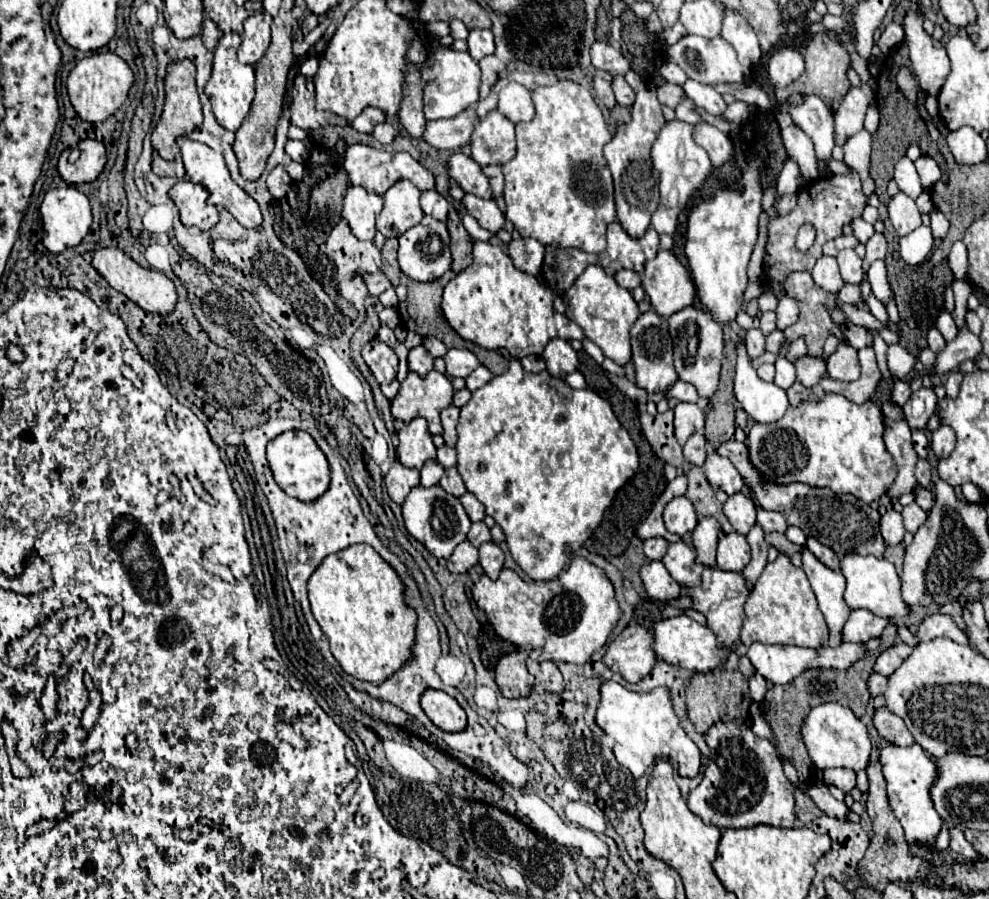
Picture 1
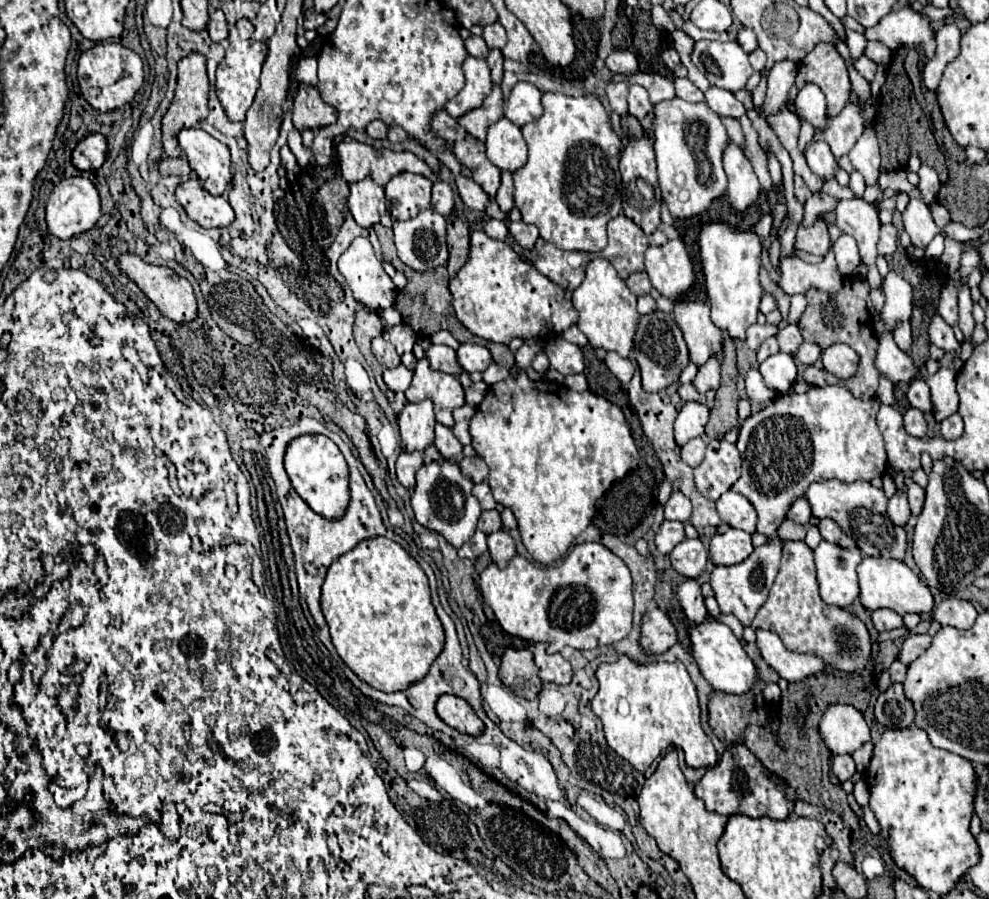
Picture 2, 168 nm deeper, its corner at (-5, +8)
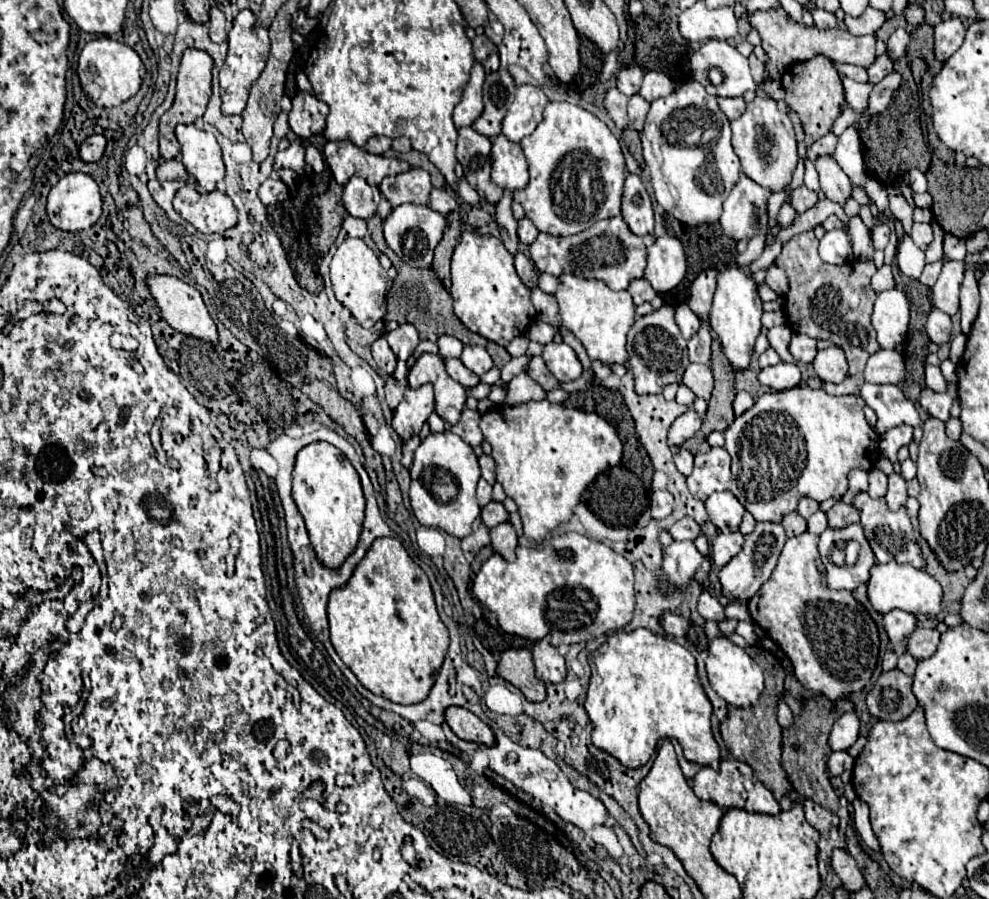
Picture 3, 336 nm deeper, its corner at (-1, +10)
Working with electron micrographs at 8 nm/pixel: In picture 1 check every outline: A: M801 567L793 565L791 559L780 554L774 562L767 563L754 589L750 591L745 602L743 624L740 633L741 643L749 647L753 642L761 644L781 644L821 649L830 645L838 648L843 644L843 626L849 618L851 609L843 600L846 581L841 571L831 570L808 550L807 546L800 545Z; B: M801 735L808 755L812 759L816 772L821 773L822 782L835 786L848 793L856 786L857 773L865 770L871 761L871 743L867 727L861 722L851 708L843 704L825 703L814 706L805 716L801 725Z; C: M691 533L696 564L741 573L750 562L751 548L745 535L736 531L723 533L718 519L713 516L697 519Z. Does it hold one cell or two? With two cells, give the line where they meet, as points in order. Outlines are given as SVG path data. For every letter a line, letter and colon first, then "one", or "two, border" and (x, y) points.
A: two, border (801, 566), (815, 595), (817, 606), (826, 622), (828, 628), (827, 644)
B: two, border (821, 773), (824, 769), (831, 767), (846, 767), (856, 773)
C: two, border (723, 533), (716, 546), (717, 566)

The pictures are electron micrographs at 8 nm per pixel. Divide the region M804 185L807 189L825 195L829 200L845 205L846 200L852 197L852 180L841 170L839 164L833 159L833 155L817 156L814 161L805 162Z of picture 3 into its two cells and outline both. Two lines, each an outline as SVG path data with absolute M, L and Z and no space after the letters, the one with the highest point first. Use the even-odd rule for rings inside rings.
M833 155L817 156L813 161L820 179L820 193L829 200L845 205L846 200L852 197L852 180L841 170Z
M813 161L805 162L804 185L813 192L820 193L821 191L819 175Z

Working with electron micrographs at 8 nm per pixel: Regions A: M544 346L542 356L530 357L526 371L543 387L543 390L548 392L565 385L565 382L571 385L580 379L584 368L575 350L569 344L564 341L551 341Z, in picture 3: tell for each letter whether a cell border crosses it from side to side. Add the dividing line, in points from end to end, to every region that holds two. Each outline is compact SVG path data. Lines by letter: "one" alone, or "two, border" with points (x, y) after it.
A: two, border (542, 356), (549, 372), (562, 384)

